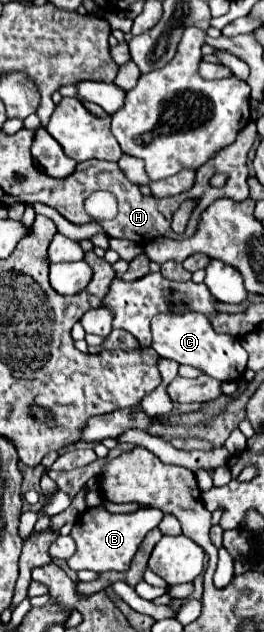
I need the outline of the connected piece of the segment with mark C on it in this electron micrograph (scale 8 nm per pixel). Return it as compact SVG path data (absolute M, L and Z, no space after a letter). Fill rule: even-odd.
M160 313L152 319L152 335L152 347L160 357L198 368L204 375L218 381L238 381L246 371L248 353L244 351L240 341L232 335L216 333L210 319L202 313Z

